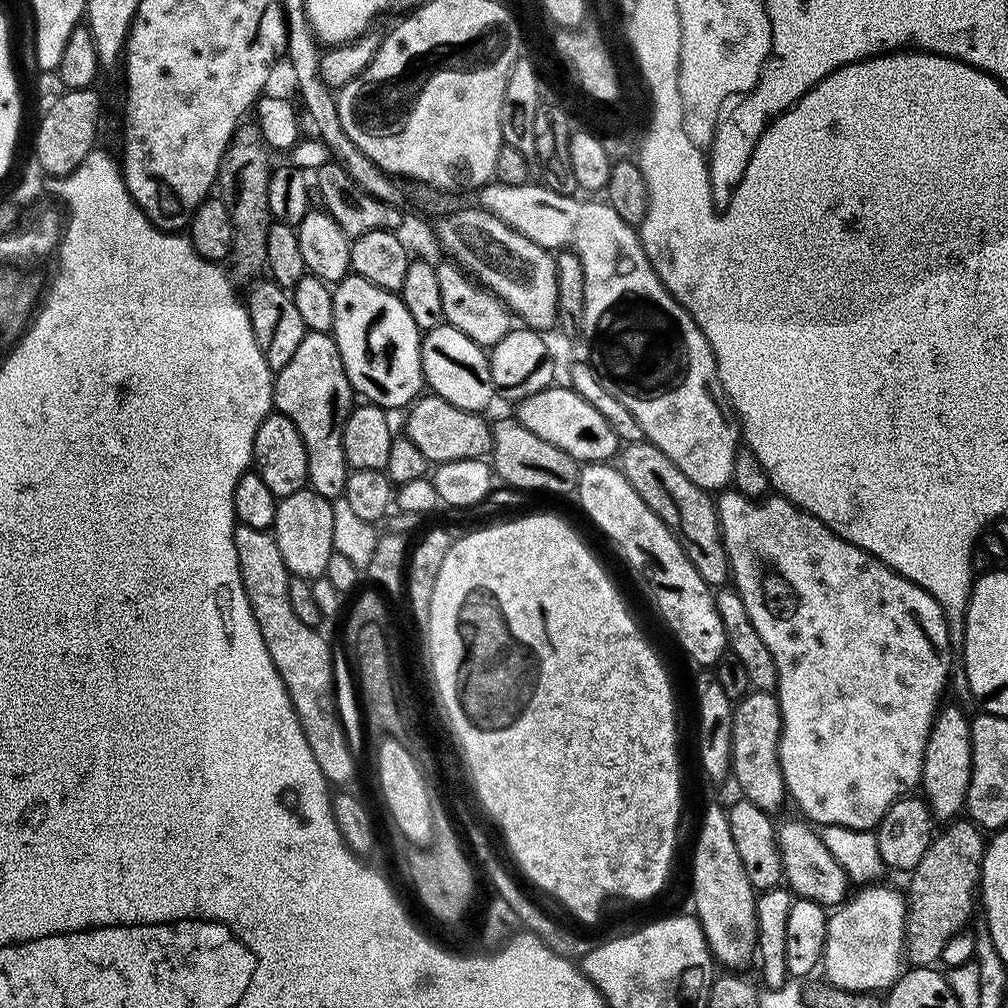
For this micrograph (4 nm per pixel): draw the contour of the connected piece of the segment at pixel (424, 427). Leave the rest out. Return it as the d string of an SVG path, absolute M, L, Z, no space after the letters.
M421 395L407 409L406 415L408 415L408 421L405 422L403 431L410 438L410 442L414 442L414 446L418 446L418 450L422 450L422 454L433 465L445 464L451 460L478 460L487 457L492 451L492 430L489 421L484 421L485 417L481 413L462 410L458 406L446 402L441 396Z

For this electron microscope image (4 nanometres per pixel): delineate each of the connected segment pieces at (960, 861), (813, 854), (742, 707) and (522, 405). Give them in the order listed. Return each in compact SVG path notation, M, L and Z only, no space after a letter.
M964 818L951 821L943 828L946 829L933 837L931 846L910 874L905 957L913 967L931 967L940 960L946 942L968 926L978 892L980 864L986 847L983 833Z
M788 820L776 829L776 841L780 843L784 867L783 879L799 899L813 900L825 906L839 906L849 895L849 876L823 844L821 833L811 823L800 820Z
M749 691L734 704L731 779L740 787L739 795L754 802L764 812L776 814L788 796L780 765L780 735L784 729L780 702L775 691Z
M570 386L543 388L538 394L519 401L515 408L515 419L520 420L526 430L538 434L538 438L546 438L546 442L558 446L558 450L566 450L566 454L578 462L608 462L617 455L618 437L610 422Z

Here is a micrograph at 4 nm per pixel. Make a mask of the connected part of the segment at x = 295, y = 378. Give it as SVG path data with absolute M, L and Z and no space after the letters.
M305 331L298 350L294 350L294 358L290 358L290 362L275 373L272 402L275 411L294 422L306 446L307 487L330 501L341 499L350 469L342 450L340 429L354 407L354 393L332 335Z

